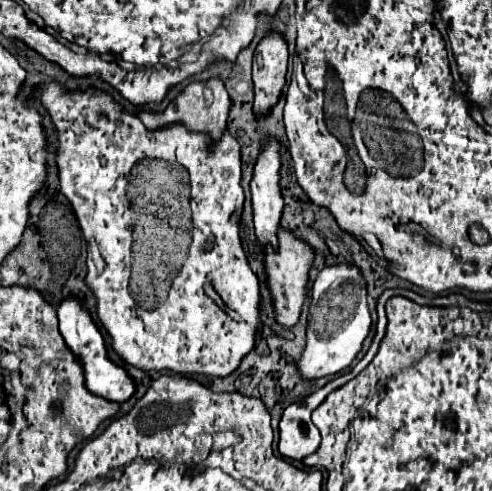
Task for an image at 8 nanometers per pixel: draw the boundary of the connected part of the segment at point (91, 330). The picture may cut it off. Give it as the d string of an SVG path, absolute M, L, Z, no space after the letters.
M62 299L62 303L58 303L58 321L60 321L60 333L66 341L66 345L72 349L74 355L80 357L80 363L84 363L84 377L86 377L88 391L94 395L100 395L104 399L118 401L118 403L128 401L136 391L136 383L126 373L124 367L116 365L108 357L104 337L102 337L98 325L94 323L90 311L84 307L84 301L78 303L78 299Z

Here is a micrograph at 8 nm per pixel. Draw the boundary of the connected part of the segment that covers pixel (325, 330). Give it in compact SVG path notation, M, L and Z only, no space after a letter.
M338 263L324 267L312 285L312 303L308 311L308 335L306 349L296 361L304 379L320 379L334 375L352 365L362 349L364 339L372 329L372 315L368 309L366 277L354 263Z

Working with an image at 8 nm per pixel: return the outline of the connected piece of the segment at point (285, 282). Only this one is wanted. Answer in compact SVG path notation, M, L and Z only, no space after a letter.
M278 227L278 249L268 247L264 263L268 271L268 283L272 289L272 297L274 297L276 321L288 327L296 325L300 321L304 301L310 297L308 273L314 265L314 251L310 251L310 247L306 247L306 243L302 243L302 239L294 235L294 231L282 231L282 227Z

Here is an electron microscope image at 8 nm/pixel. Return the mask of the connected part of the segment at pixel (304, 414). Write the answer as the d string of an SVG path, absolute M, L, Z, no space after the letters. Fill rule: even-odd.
M374 341L374 343L372 343L368 355L366 355L358 365L354 365L354 369L352 369L350 373L332 379L330 383L326 383L326 385L320 387L318 391L310 393L308 397L304 397L304 399L300 399L300 401L296 401L296 403L292 403L292 405L288 405L288 407L284 409L282 419L280 419L280 443L278 443L278 449L280 449L280 453L282 453L284 457L290 457L290 459L304 459L306 455L312 455L312 453L318 449L318 445L320 445L320 431L316 429L316 425L314 425L312 419L310 419L312 411L324 401L324 397L326 397L328 393L332 393L334 389L342 387L342 385L348 383L350 379L354 379L354 377L368 365L368 359L372 359L372 355L376 355L376 347L374 347L374 345L378 345L378 343L380 343L380 341ZM372 349L374 349L374 351L372 351Z

